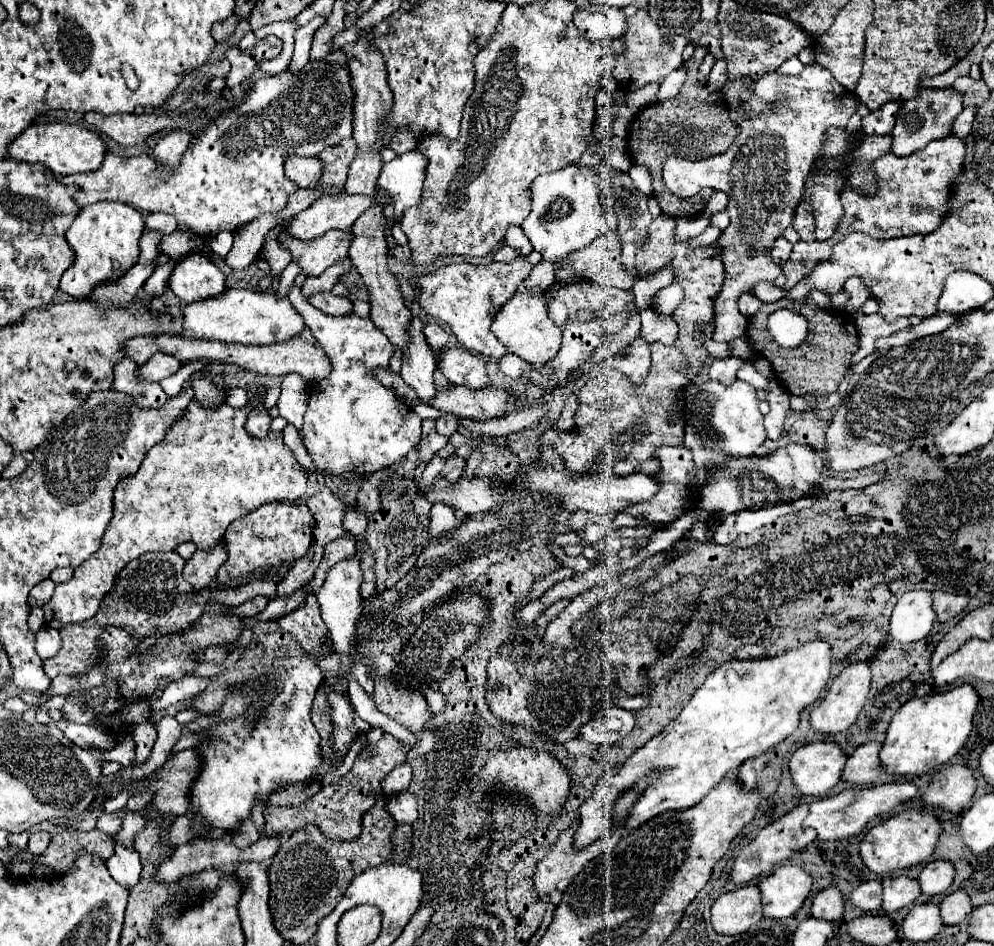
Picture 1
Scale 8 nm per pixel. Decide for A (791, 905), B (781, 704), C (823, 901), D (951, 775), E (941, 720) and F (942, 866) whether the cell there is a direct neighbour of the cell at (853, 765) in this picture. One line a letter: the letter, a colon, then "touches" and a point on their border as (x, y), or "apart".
A: apart
B: apart
C: apart
D: apart
E: touches (879, 756)
F: apart

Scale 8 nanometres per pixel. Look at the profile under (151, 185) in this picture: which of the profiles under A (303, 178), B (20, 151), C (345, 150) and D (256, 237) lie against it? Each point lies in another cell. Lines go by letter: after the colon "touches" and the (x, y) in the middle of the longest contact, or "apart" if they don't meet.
A: touches (284, 164)
B: touches (85, 172)
C: touches (333, 145)
D: touches (257, 217)

